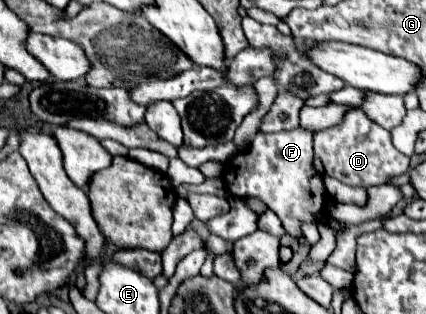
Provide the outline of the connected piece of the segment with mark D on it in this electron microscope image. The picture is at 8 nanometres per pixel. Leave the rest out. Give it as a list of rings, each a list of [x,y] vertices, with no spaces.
[[[350,110],[340,124],[318,130],[314,134],[314,154],[322,162],[328,176],[348,186],[362,188],[378,186],[390,176],[402,176],[410,166],[410,158],[394,148],[390,132],[370,122],[362,110]]]

